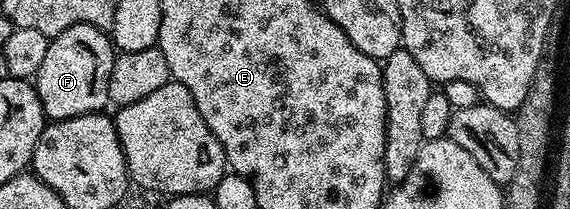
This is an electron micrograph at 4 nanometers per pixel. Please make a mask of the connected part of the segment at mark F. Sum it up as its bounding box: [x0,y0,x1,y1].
[34,23,116,122]

